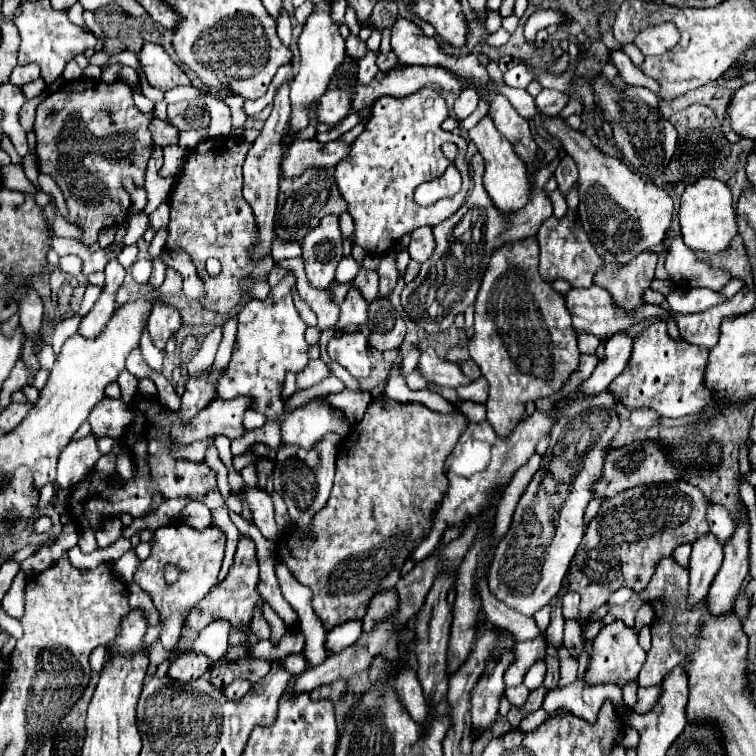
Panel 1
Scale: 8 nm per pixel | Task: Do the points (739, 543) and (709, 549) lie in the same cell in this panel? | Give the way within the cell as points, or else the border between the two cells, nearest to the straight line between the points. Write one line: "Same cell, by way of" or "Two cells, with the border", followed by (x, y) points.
Two cells, with the border (707, 598), (710, 586), (713, 584), (713, 579), (719, 572), (724, 559), (724, 544)

